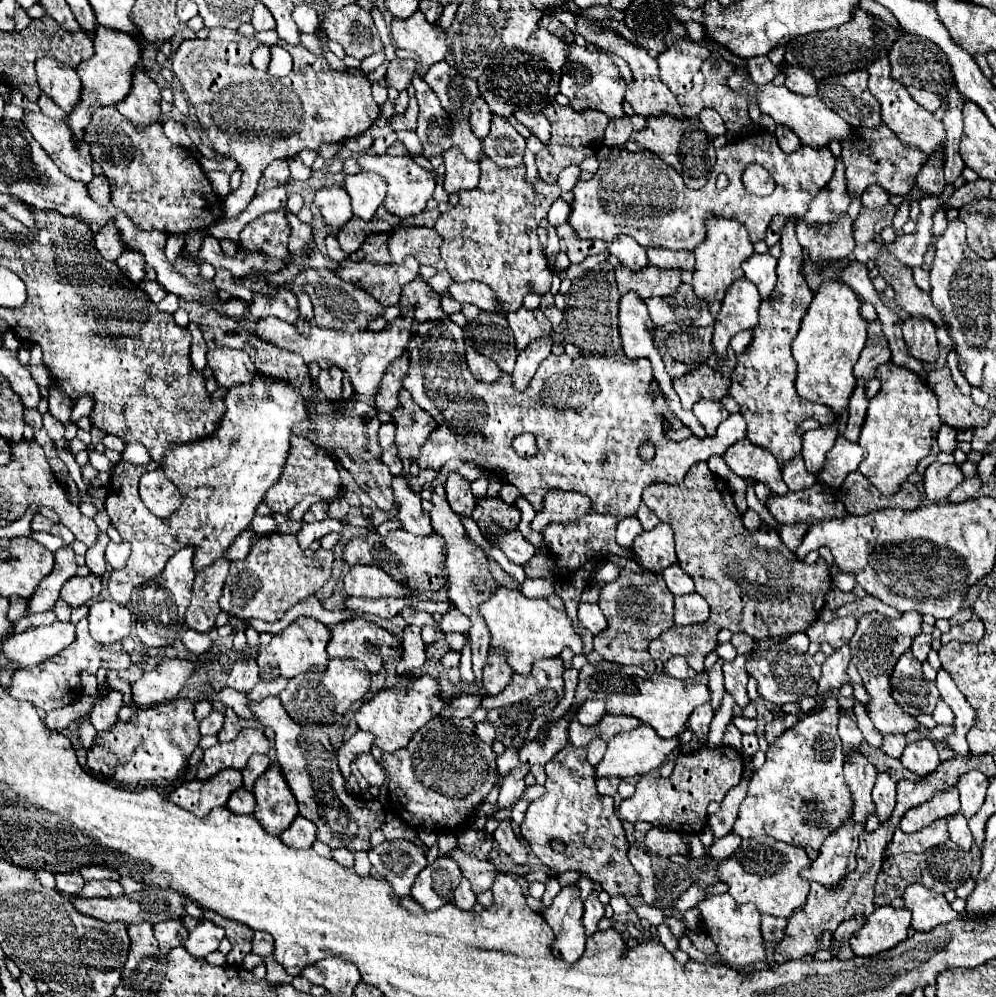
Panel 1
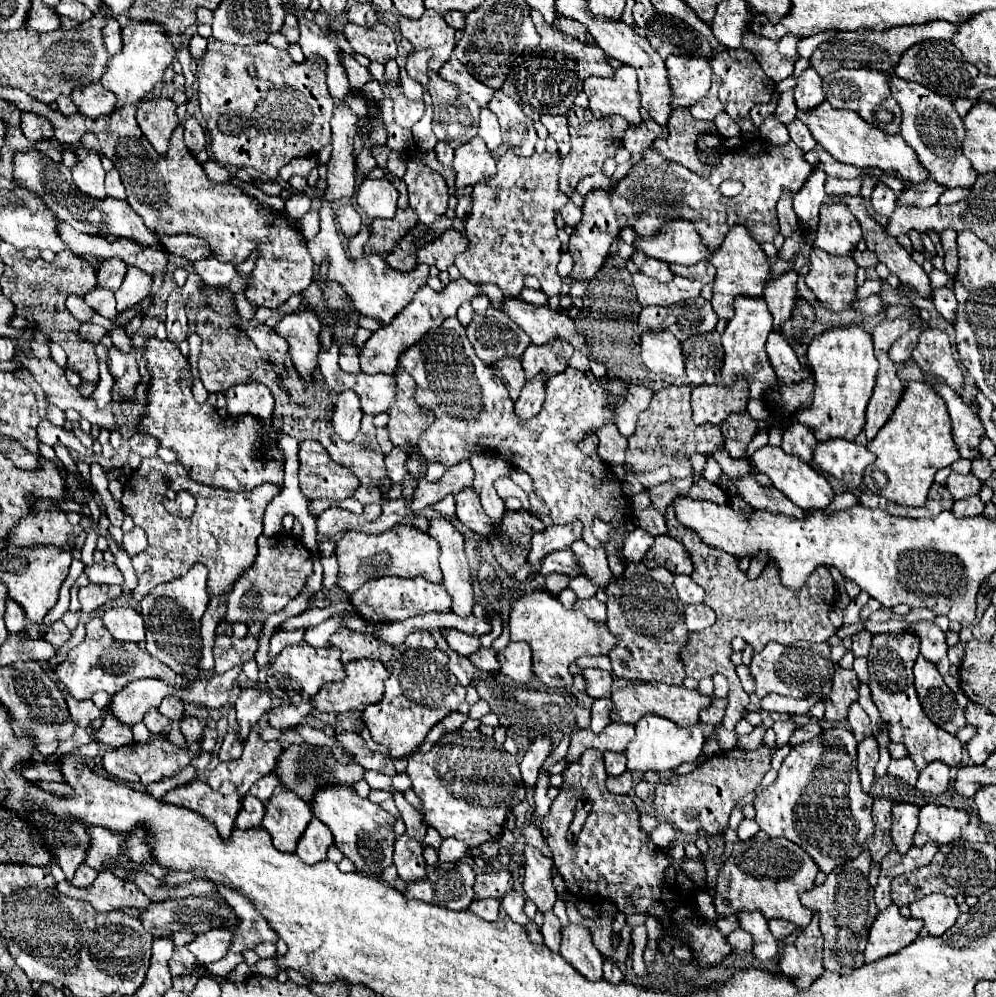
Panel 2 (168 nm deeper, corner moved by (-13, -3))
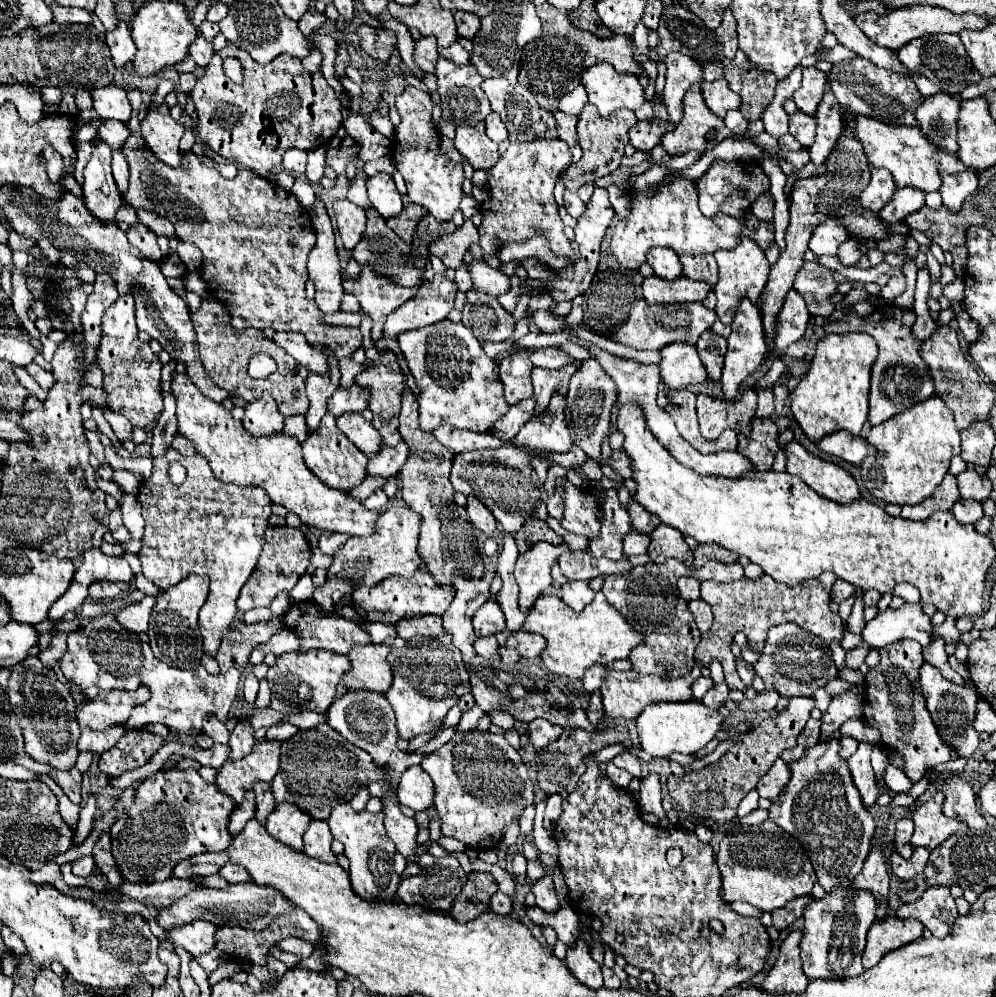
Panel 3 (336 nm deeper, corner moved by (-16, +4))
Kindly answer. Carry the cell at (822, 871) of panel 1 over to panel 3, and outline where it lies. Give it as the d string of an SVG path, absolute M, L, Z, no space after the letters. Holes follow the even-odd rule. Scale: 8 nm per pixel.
M854 881L840 885L822 899L812 899L812 903L804 909L804 937L800 949L802 967L808 979L844 979L864 971L860 959L866 933L876 921L876 899L872 899L872 891L856 891L856 895L852 895L852 883Z

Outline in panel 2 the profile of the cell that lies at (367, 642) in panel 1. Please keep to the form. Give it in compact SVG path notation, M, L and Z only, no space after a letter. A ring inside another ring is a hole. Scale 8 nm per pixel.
M339 628L329 638L329 646L335 646L341 650L343 664L347 664L351 660L359 660L359 658L381 660L385 664L393 656L393 646L379 642L373 634L359 634L359 632L347 630L347 628Z

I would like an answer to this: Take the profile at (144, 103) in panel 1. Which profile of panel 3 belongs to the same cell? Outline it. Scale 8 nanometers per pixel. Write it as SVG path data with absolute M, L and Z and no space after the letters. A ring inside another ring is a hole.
M166 103L158 107L148 107L142 119L142 135L146 145L154 151L154 155L170 167L180 165L178 143L184 135L184 127L172 119L170 107Z

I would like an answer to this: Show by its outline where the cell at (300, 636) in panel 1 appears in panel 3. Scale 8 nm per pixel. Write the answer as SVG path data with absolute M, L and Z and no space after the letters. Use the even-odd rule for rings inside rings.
M312 649L304 655L300 653L282 653L278 661L268 669L266 681L272 691L272 709L280 713L302 713L302 711L316 711L324 713L332 701L334 691L340 677L348 671L350 663L346 655L336 655L334 651L320 651Z

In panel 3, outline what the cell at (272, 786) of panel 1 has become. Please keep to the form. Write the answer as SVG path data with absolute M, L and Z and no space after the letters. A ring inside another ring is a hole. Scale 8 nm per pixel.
M278 803L268 815L264 827L280 843L302 851L302 835L310 821L310 815L304 815L304 811L300 811L294 803Z

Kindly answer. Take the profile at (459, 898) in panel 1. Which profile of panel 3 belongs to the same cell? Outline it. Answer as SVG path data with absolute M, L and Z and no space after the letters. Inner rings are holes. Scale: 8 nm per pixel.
M496 891L490 899L490 911L500 913L500 915L508 915L512 911L512 899L508 895L504 895L502 891Z

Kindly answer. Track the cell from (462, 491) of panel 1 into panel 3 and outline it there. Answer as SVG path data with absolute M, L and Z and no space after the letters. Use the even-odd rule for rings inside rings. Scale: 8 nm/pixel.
M468 497L466 511L468 511L470 521L472 521L480 531L484 531L488 537L496 531L496 519L494 519L494 515L492 515L492 513L488 511L488 507L484 507L484 503L480 503L476 497Z

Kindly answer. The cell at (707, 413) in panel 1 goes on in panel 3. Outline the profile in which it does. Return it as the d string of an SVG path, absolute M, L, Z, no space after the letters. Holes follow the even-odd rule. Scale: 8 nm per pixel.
M752 419L752 427L748 435L738 437L738 451L748 457L756 469L768 471L774 463L776 453L780 451L778 441L776 441L778 427L772 419Z

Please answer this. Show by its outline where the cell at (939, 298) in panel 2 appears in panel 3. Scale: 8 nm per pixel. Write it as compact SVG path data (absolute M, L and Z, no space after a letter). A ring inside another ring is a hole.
M950 301L950 307L956 311L956 321L958 321L958 327L964 335L966 341L972 341L972 339L978 339L980 331L976 327L976 323L970 319L970 315L962 309L962 303L960 301Z

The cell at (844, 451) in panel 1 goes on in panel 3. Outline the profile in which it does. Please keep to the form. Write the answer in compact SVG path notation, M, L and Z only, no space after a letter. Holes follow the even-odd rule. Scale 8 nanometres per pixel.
M836 431L832 435L826 435L824 439L816 441L816 447L820 451L824 451L828 455L836 455L856 467L860 467L868 455L876 455L876 449L870 443L866 443L866 439L856 437L848 431Z

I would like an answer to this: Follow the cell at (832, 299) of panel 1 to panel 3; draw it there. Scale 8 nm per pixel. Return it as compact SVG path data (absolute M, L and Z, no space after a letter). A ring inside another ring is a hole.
M828 333L818 341L810 371L790 393L790 411L810 441L840 429L860 435L868 415L872 361L876 361L876 341L870 335Z

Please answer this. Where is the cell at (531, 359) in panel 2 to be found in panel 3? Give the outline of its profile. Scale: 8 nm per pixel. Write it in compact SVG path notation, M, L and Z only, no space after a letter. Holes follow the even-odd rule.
M578 361L566 365L564 369L532 369L532 383L534 383L534 399L536 399L536 413L544 411L548 407L550 395L554 391L560 391L566 395L568 383L572 373L578 369Z

